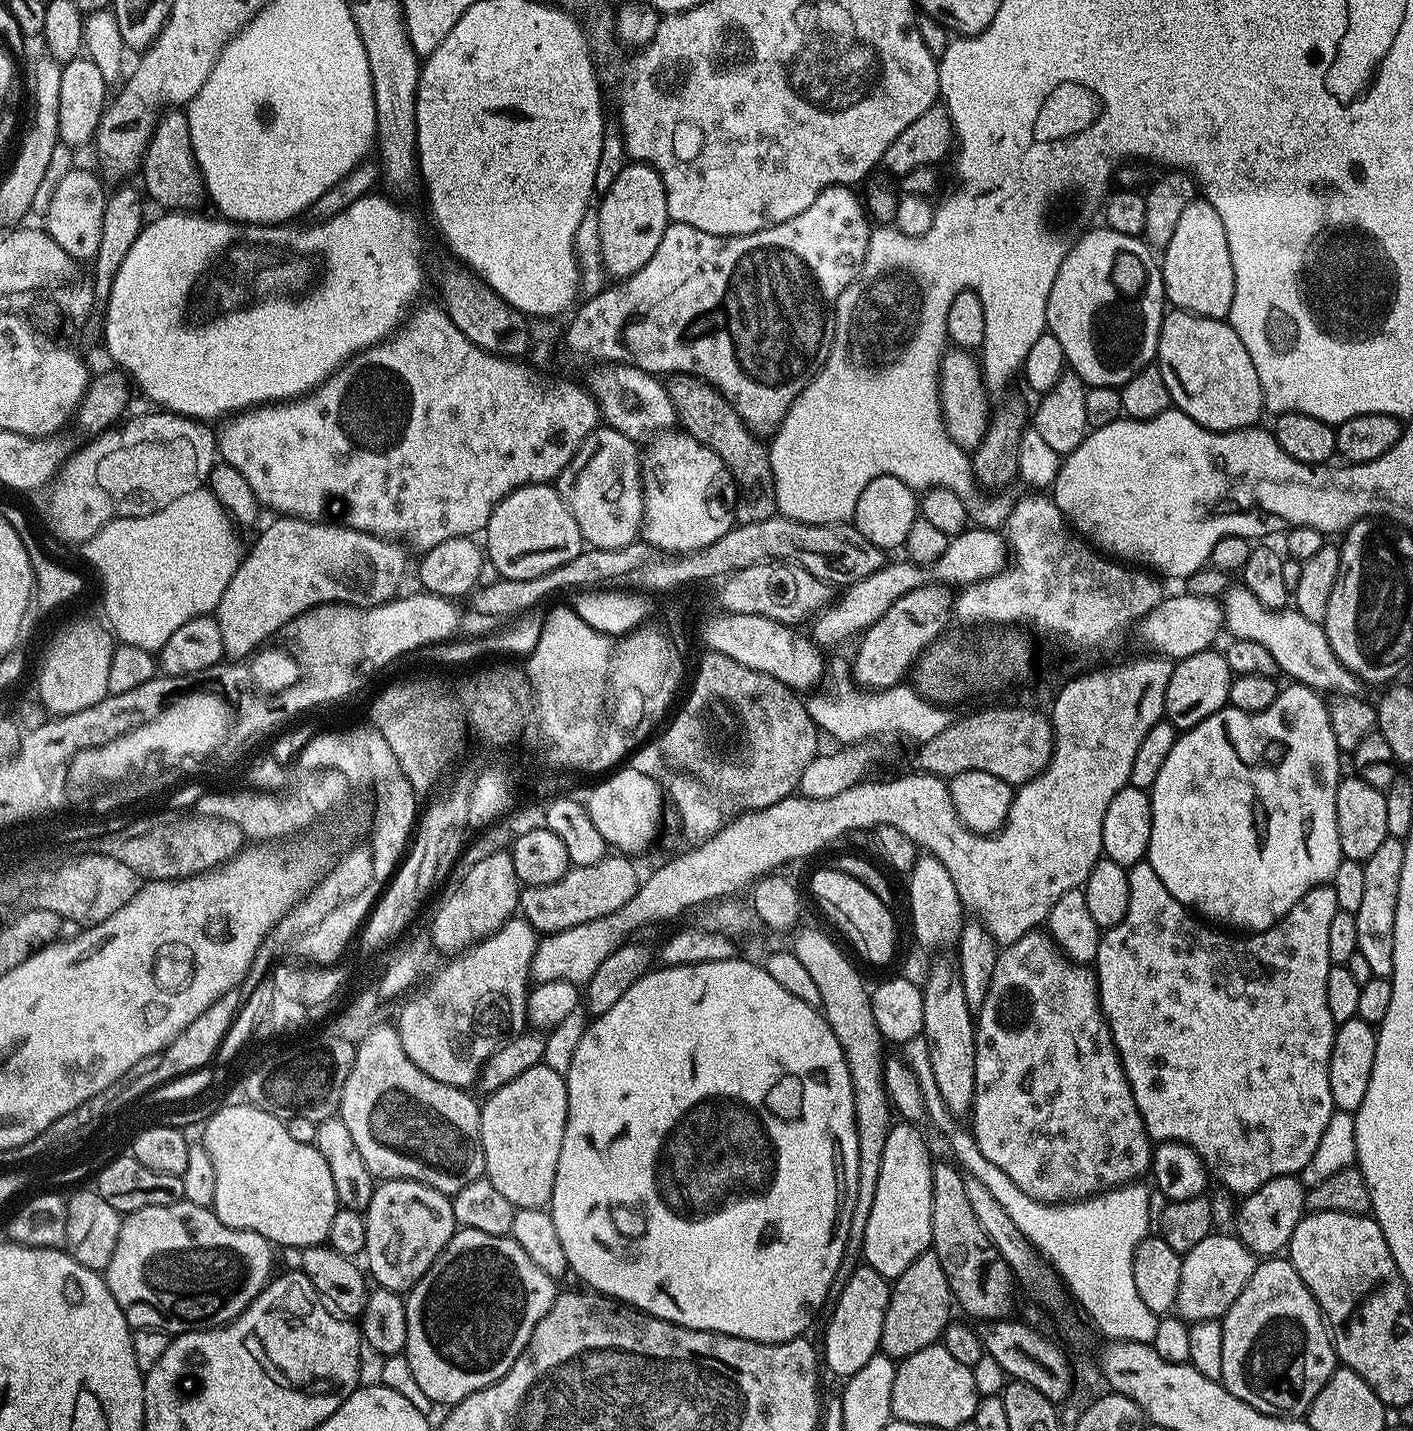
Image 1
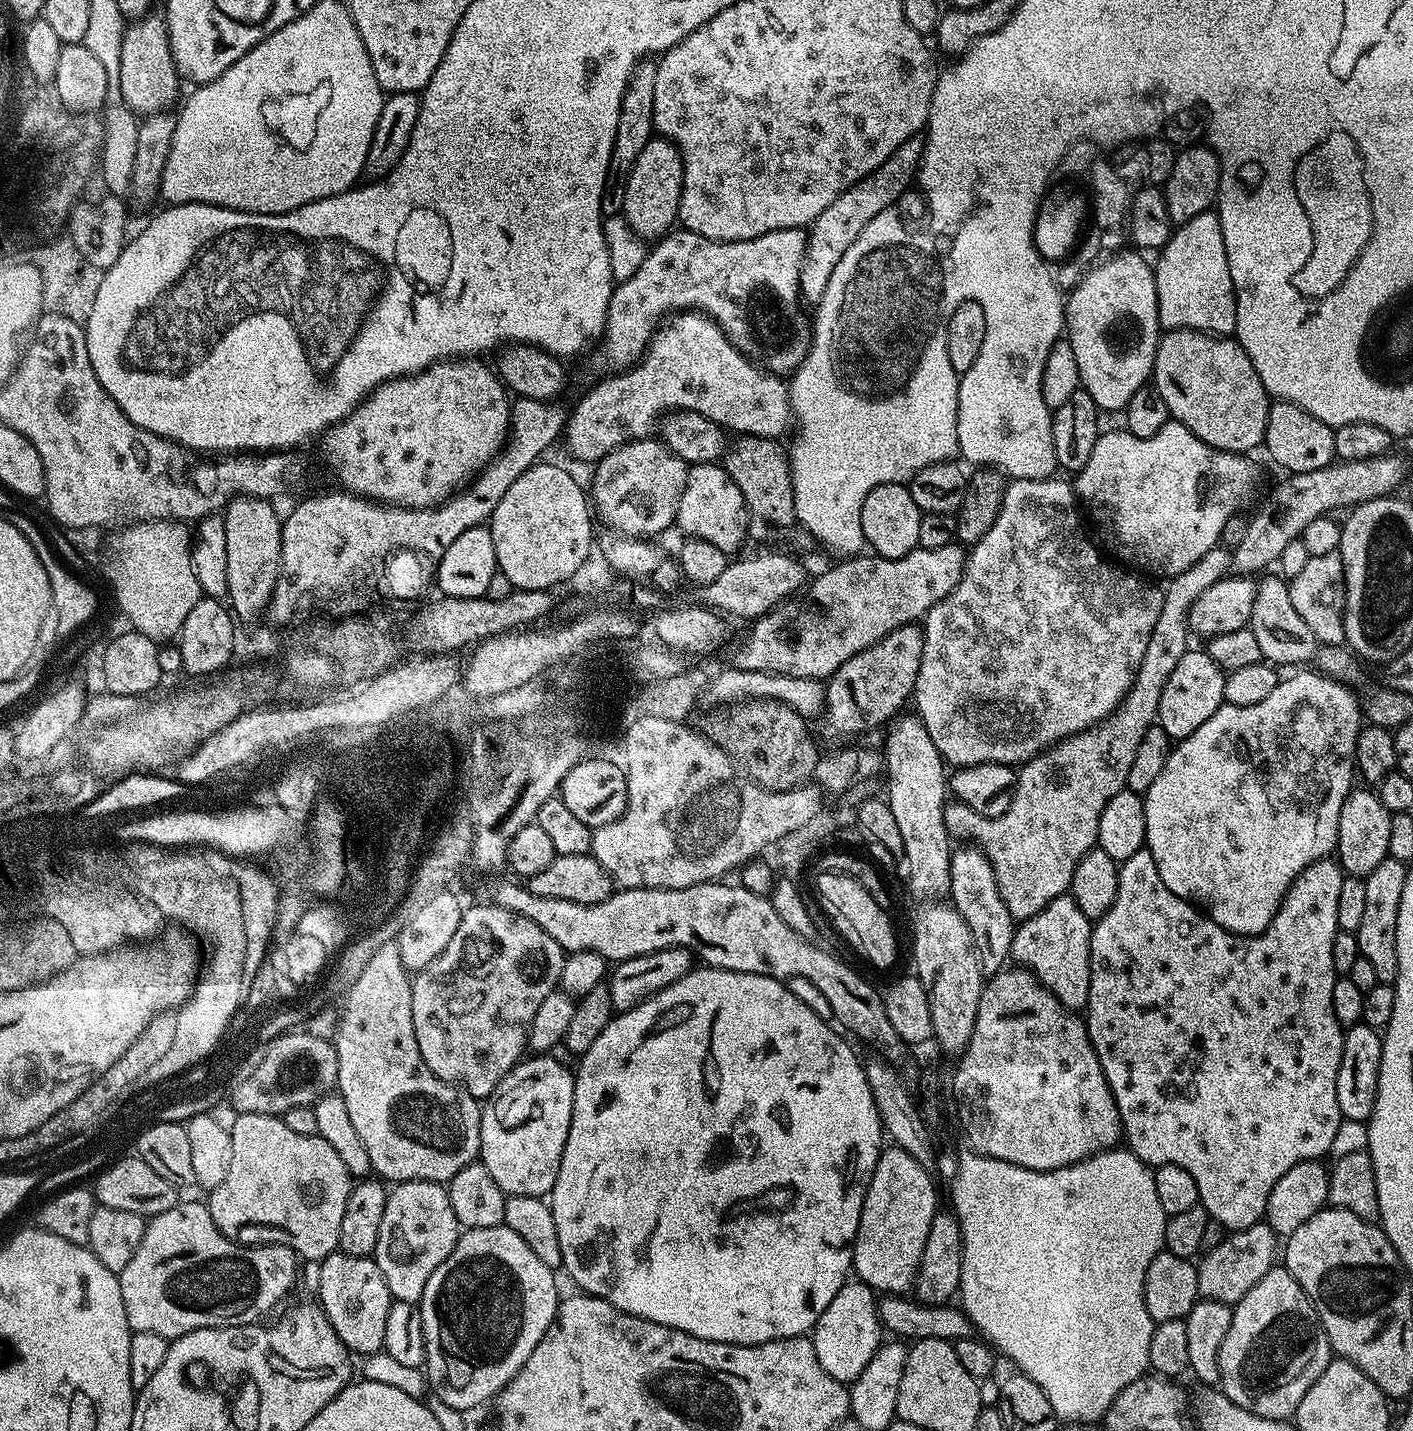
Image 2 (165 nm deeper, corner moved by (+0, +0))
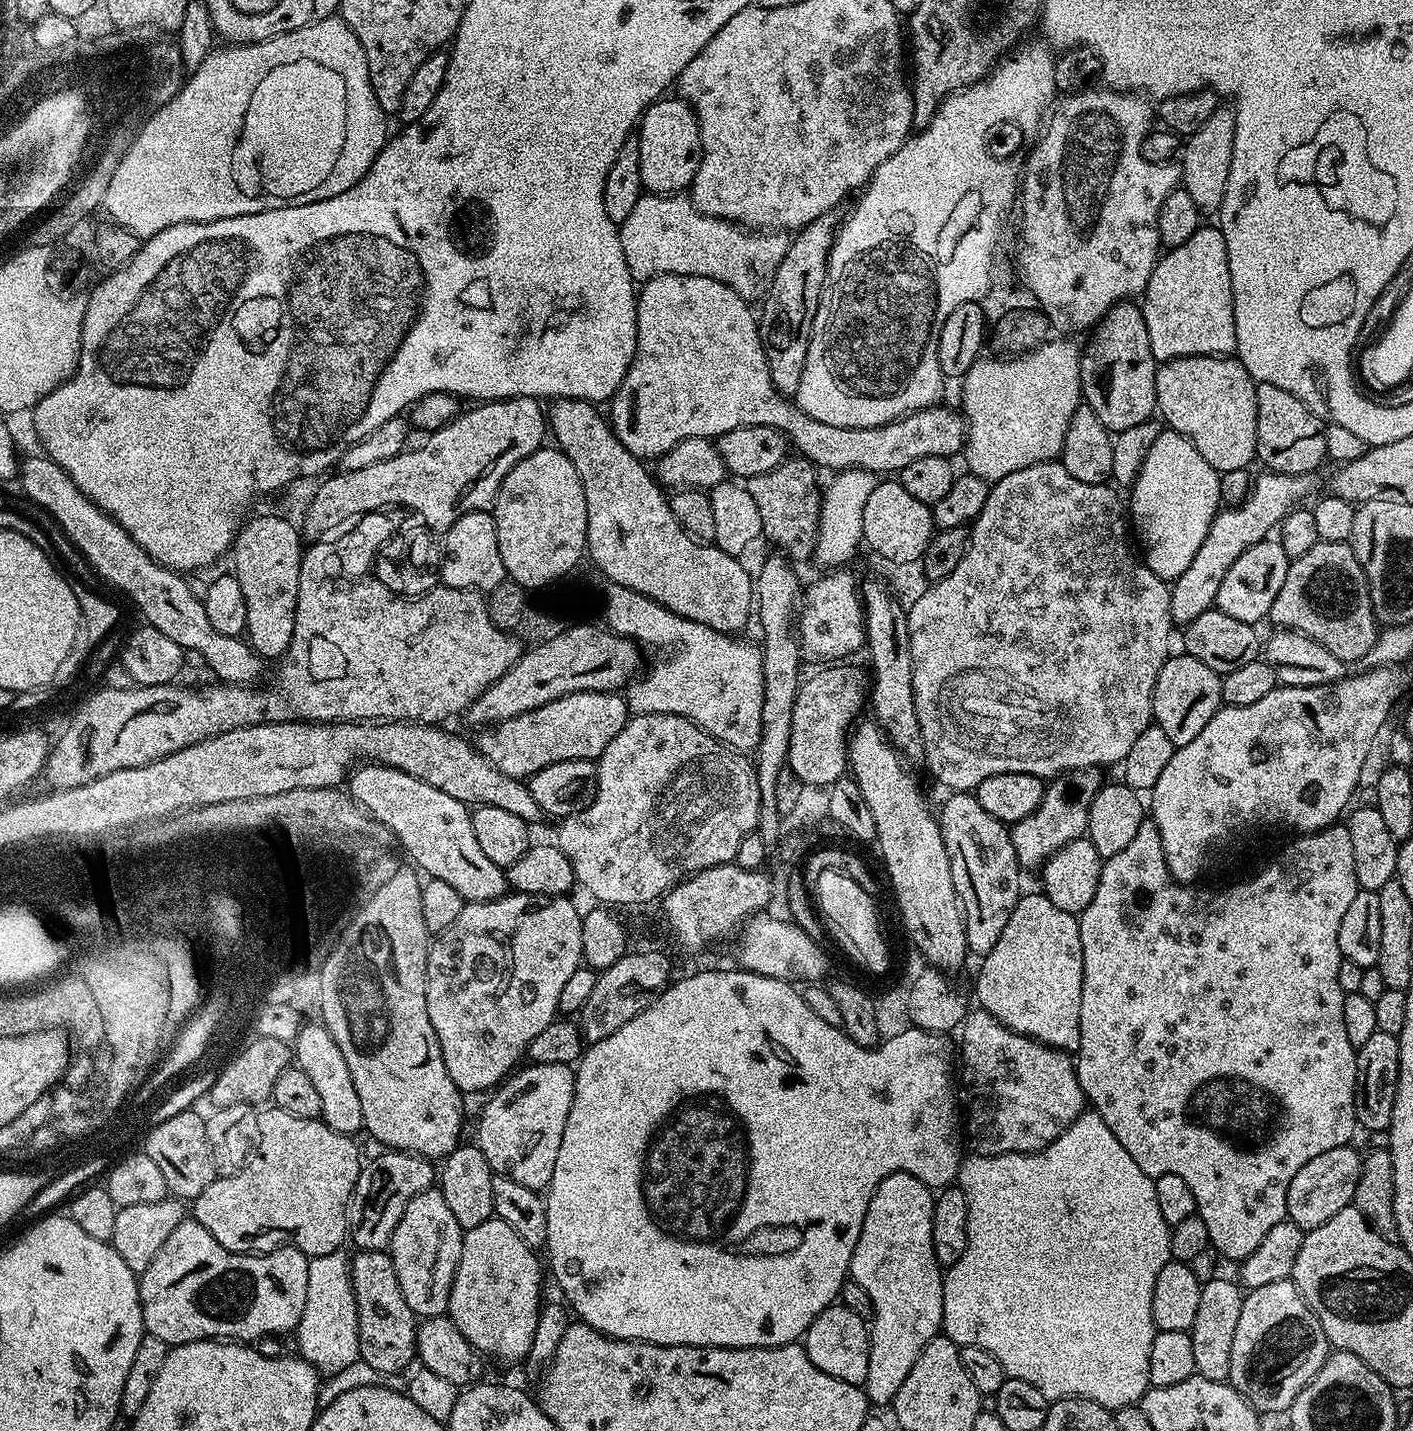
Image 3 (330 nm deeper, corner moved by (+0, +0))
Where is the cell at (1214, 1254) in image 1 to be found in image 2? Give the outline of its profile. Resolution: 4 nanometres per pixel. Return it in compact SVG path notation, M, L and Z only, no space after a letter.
M1267 1222L1250 1226L1244 1232L1233 1232L1225 1235L1224 1241L1214 1250L1207 1252L1199 1261L1196 1273L1198 1274L1200 1296L1205 1300L1217 1300L1223 1304L1235 1306L1248 1293L1250 1286L1254 1286L1254 1282L1258 1282L1258 1278L1262 1278L1262 1274L1269 1272L1277 1263L1278 1244L1276 1248L1276 1240L1278 1241L1278 1233Z

